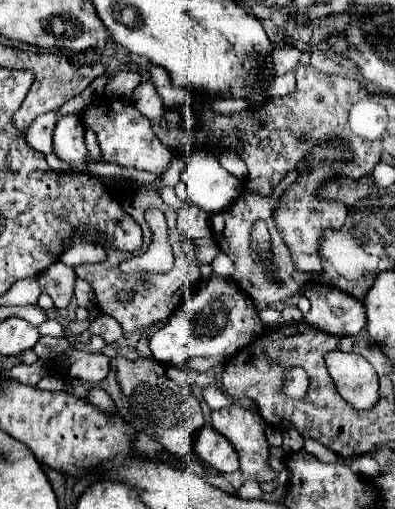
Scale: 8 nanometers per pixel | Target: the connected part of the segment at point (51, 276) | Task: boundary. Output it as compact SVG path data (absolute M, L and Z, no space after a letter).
M61 259L51 265L51 269L45 269L39 273L39 285L43 293L51 295L55 301L57 309L65 309L73 297L73 283L75 283L75 273L69 265L65 265Z

